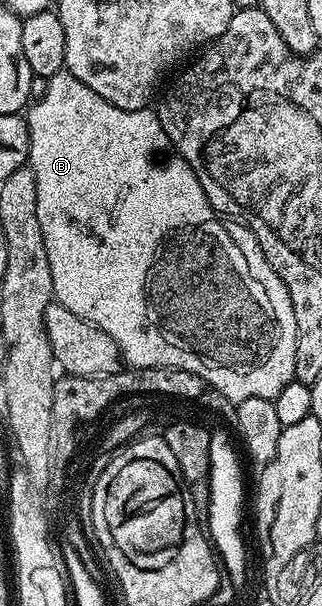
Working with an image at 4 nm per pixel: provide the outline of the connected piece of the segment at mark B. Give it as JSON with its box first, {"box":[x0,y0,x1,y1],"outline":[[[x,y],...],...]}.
{"box":[27,70,293,402],"outline":[[[68,70],[48,77],[44,84],[45,93],[42,94],[41,100],[34,99],[27,108],[27,167],[35,174],[35,214],[39,214],[39,230],[43,230],[43,242],[47,246],[47,262],[51,262],[56,303],[67,306],[71,314],[79,314],[79,318],[111,334],[111,338],[119,346],[122,361],[129,368],[175,367],[191,371],[205,380],[208,387],[219,390],[232,402],[243,398],[259,398],[259,392],[271,386],[279,386],[279,390],[283,390],[283,386],[287,386],[288,382],[283,380],[283,332],[279,332],[279,322],[287,318],[287,308],[293,307],[287,286],[267,262],[255,234],[244,224],[226,218],[214,210],[189,163],[173,149],[173,143],[167,138],[156,111],[145,116],[149,108],[117,108],[107,102],[107,98],[99,98],[99,94],[91,90],[91,86],[83,86],[83,82],[79,82],[79,78],[75,78],[75,74]]]}

